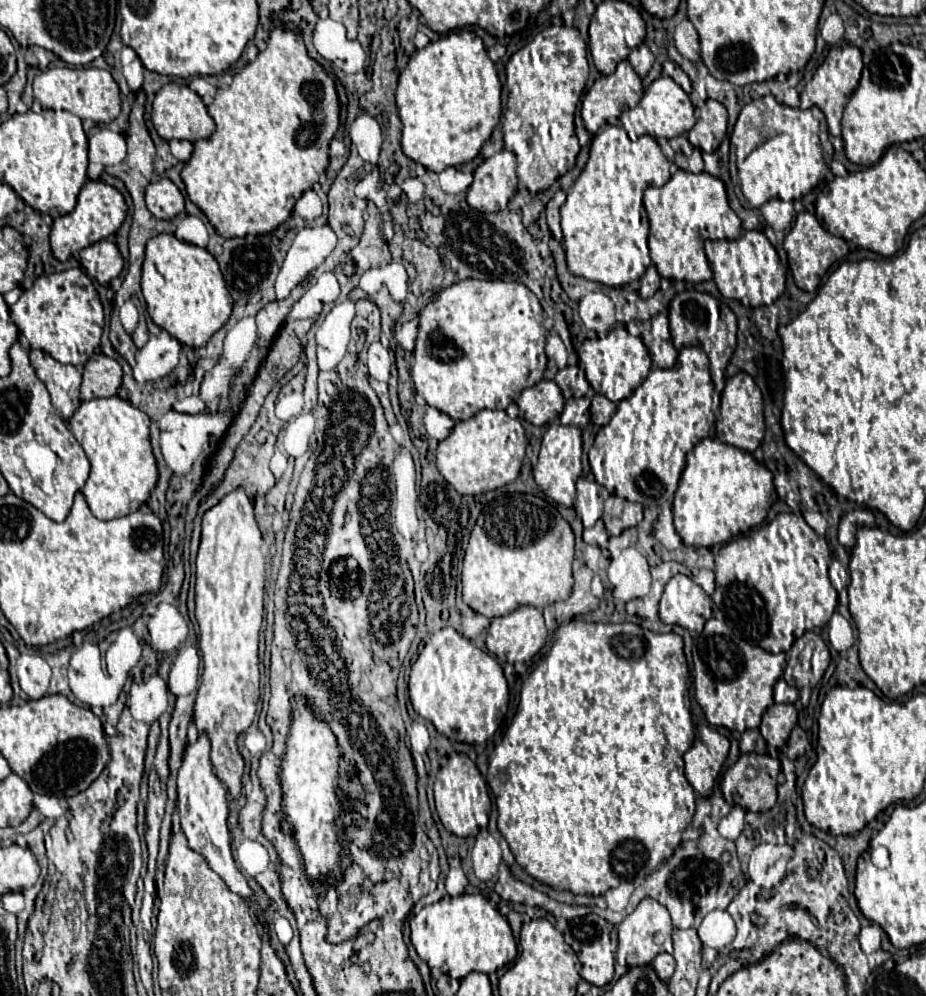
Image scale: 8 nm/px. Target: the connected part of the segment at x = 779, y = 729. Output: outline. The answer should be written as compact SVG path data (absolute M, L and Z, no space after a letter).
M772 704L764 716L762 716L762 724L760 724L760 734L764 736L764 740L782 750L788 742L788 736L792 732L792 728L796 726L796 710L792 704Z

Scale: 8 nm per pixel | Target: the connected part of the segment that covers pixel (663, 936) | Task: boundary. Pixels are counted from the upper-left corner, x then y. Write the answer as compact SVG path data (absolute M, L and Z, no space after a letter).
M644 898L638 908L628 914L622 924L618 926L618 952L616 962L620 966L636 966L636 964L648 964L662 952L672 952L672 924L668 910L658 904L652 898Z

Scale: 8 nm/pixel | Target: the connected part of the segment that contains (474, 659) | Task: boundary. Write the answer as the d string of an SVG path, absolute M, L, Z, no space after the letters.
M442 628L432 634L412 664L408 684L414 712L432 722L452 742L486 742L498 730L508 706L508 682L500 664L454 628Z

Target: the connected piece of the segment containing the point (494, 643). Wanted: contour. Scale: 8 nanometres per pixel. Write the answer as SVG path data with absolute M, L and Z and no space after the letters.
M520 606L506 616L492 618L492 624L486 634L488 652L502 662L528 662L534 654L540 652L544 642L546 642L546 626L542 618L542 610L534 606Z

